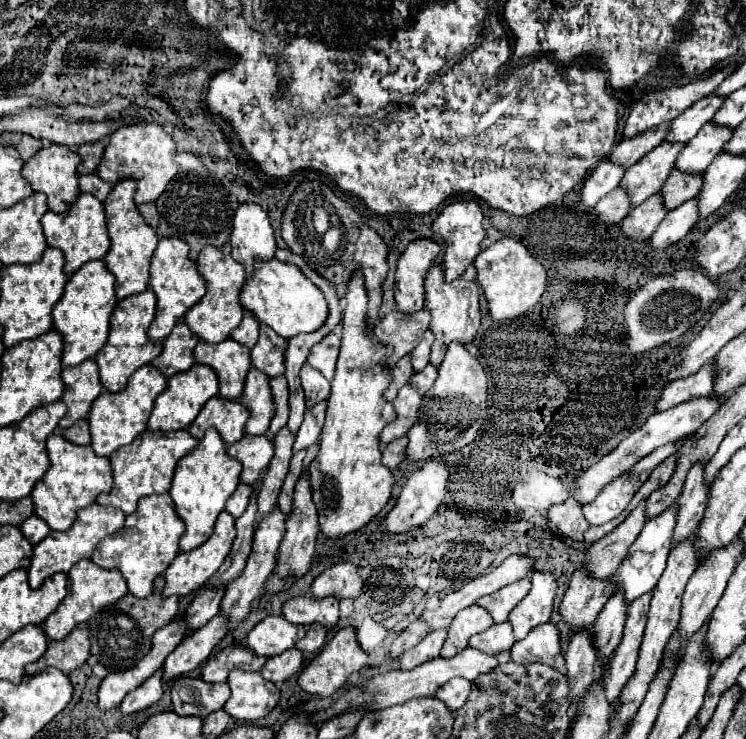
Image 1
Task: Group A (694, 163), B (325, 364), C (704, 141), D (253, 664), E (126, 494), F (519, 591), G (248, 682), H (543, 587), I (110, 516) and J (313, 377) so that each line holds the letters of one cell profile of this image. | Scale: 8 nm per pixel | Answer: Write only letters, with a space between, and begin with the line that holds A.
A C
B
D
E
F
G
H
I
J

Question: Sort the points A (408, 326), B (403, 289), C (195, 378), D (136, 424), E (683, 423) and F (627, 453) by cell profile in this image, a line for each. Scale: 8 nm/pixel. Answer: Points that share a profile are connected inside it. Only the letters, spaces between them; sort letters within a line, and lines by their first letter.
A
B
C
D
E F

